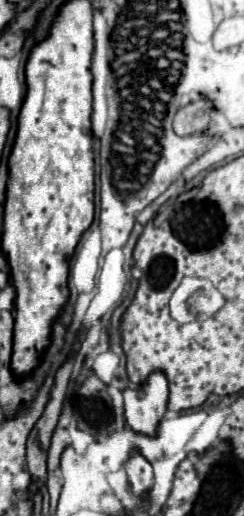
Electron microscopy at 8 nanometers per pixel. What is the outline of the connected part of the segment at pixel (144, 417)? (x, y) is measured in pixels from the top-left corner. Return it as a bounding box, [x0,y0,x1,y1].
[124,372,168,436]

